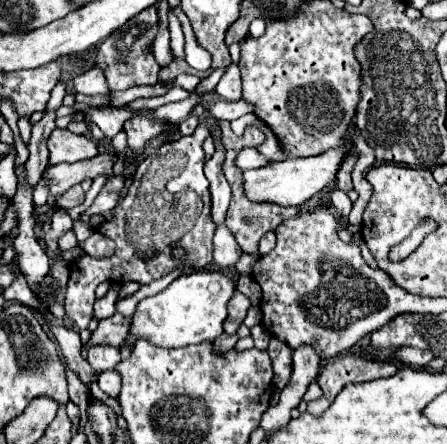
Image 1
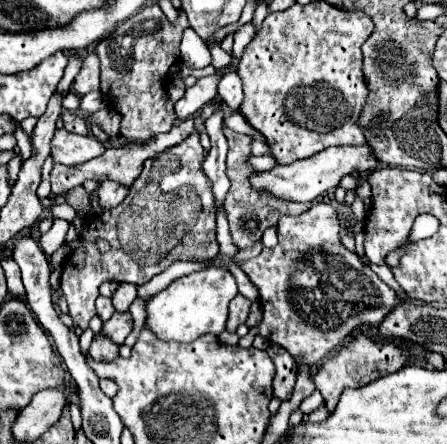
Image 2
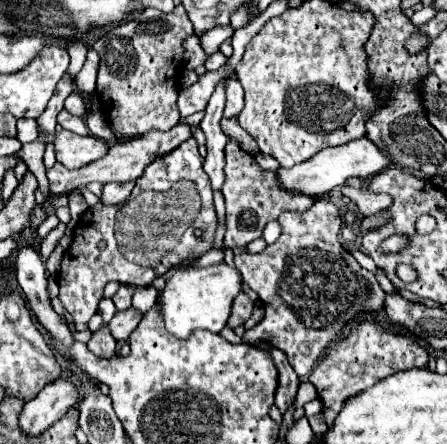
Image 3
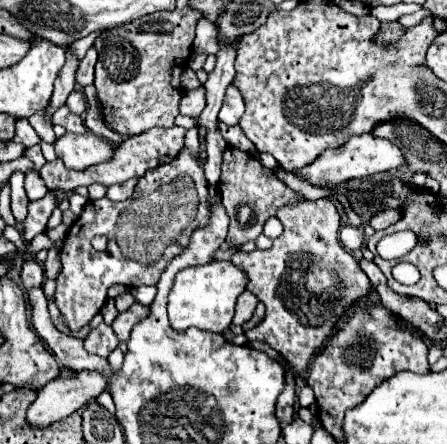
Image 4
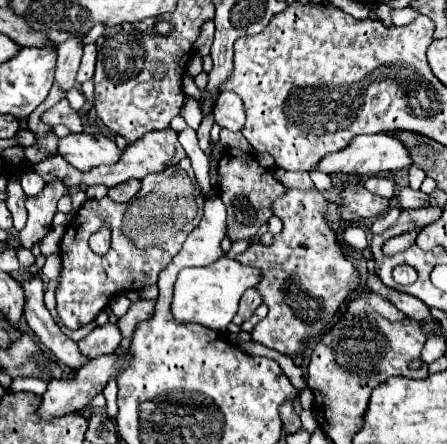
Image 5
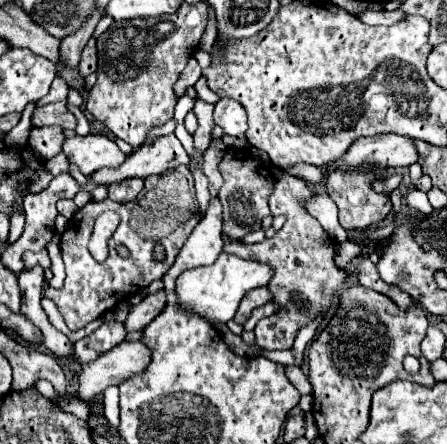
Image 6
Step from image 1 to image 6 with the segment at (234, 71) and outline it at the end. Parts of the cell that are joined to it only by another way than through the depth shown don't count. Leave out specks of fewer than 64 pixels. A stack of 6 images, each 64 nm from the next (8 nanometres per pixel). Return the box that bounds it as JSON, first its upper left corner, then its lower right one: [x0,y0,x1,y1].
[214,98,248,136]

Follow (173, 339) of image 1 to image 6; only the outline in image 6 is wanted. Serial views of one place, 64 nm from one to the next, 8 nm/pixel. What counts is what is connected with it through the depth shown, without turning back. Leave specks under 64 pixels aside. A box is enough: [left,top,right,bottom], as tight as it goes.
[176,252,272,322]

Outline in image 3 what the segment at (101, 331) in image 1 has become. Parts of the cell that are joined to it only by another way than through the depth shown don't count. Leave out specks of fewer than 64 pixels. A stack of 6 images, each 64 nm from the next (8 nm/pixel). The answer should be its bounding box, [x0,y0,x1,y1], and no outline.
[108,308,142,342]

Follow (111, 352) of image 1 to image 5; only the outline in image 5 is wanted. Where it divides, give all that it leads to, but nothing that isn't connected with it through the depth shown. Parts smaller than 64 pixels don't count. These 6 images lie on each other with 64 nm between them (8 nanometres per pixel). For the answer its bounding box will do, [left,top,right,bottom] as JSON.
[78,324,122,358]

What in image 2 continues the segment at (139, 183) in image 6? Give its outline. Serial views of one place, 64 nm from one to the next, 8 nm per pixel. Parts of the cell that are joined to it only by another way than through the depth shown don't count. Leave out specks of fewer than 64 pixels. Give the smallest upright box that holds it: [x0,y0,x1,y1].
[98,182,128,210]

